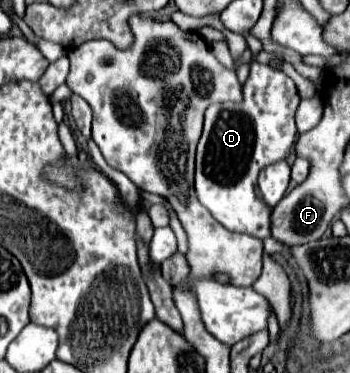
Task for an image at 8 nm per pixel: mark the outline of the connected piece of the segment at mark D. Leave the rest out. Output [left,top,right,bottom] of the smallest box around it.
[195,63,299,239]

